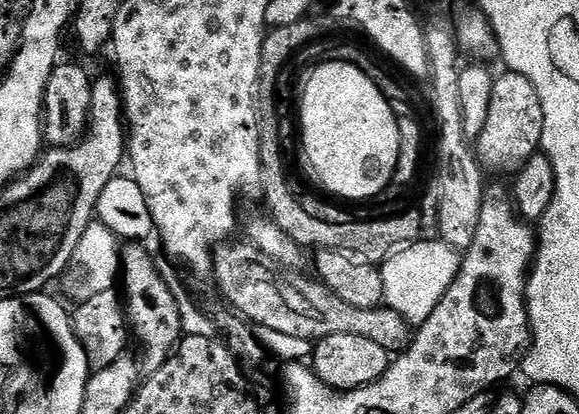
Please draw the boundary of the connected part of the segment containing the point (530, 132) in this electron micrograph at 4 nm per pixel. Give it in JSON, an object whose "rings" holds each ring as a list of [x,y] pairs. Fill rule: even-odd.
{"rings":[[[503,71],[493,82],[487,123],[474,144],[475,157],[483,171],[517,173],[527,159],[541,149],[543,128],[540,96],[532,82],[520,73]]]}

